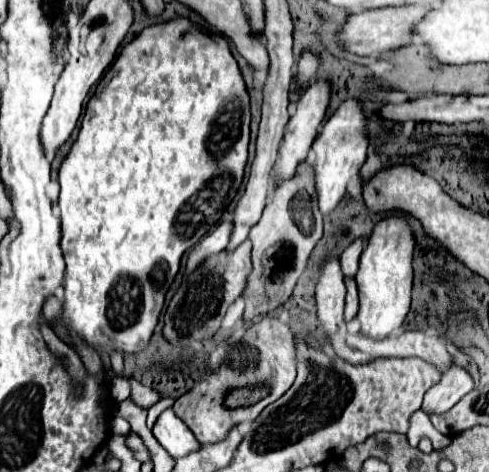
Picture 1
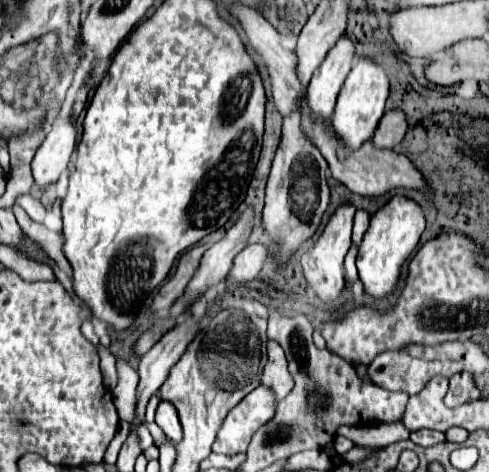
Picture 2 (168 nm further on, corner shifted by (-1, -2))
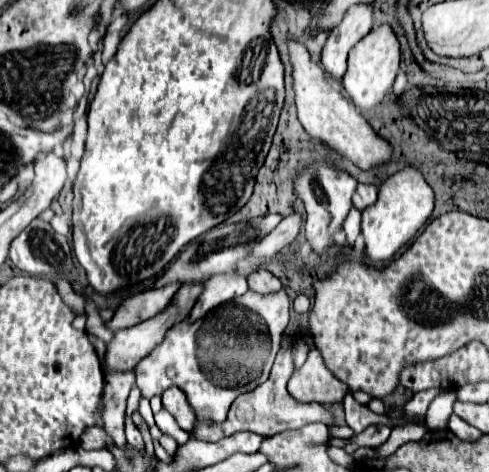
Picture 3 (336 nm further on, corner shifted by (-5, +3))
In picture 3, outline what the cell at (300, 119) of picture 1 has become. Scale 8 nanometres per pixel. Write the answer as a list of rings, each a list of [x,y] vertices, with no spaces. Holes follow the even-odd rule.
[[[370,4],[352,6],[346,12],[344,22],[340,22],[332,30],[328,42],[326,42],[324,50],[322,50],[322,66],[324,66],[324,72],[330,78],[334,78],[334,80],[342,80],[344,78],[348,52],[370,30],[372,30],[372,6]]]

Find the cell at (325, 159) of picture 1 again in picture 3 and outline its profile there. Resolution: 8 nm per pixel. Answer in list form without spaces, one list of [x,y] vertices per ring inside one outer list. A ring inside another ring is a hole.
[[[384,24],[384,26],[374,26],[350,52],[348,58],[348,72],[342,78],[344,90],[352,104],[358,110],[372,110],[376,108],[390,92],[394,78],[398,74],[398,64],[400,64],[400,42],[394,34],[394,30]]]

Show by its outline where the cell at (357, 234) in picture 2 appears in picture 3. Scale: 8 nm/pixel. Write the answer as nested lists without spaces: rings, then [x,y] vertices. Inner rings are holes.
[[[360,184],[356,194],[354,194],[354,206],[362,212],[364,208],[372,206],[376,202],[376,194],[378,194],[378,188],[376,186],[364,186]]]

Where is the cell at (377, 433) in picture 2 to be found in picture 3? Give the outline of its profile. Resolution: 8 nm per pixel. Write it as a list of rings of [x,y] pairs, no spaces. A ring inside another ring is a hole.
[[[290,350],[278,352],[276,362],[274,362],[272,372],[270,372],[270,378],[264,384],[260,384],[258,388],[254,388],[252,392],[242,394],[240,398],[236,398],[230,412],[228,412],[228,418],[222,424],[214,424],[214,426],[198,424],[196,434],[204,434],[206,442],[218,442],[220,438],[232,436],[240,430],[254,430],[260,436],[272,436],[272,434],[278,434],[278,432],[284,432],[284,430],[300,428],[308,422],[324,422],[328,426],[334,424],[334,414],[328,408],[324,408],[322,404],[302,404],[302,402],[296,402],[288,394],[286,382],[288,382],[292,372],[294,372],[294,364],[292,364]]]

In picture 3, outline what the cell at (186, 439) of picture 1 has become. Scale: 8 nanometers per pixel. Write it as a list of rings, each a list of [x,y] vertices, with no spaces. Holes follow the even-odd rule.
[[[172,386],[172,388],[168,388],[164,394],[162,394],[162,404],[164,404],[164,408],[174,416],[174,420],[178,422],[178,426],[182,428],[182,430],[186,430],[186,432],[192,432],[192,428],[194,428],[194,412],[192,412],[192,408],[188,406],[188,400],[186,400],[186,396],[184,396],[184,392],[180,390],[180,388],[176,388],[176,386]]]

